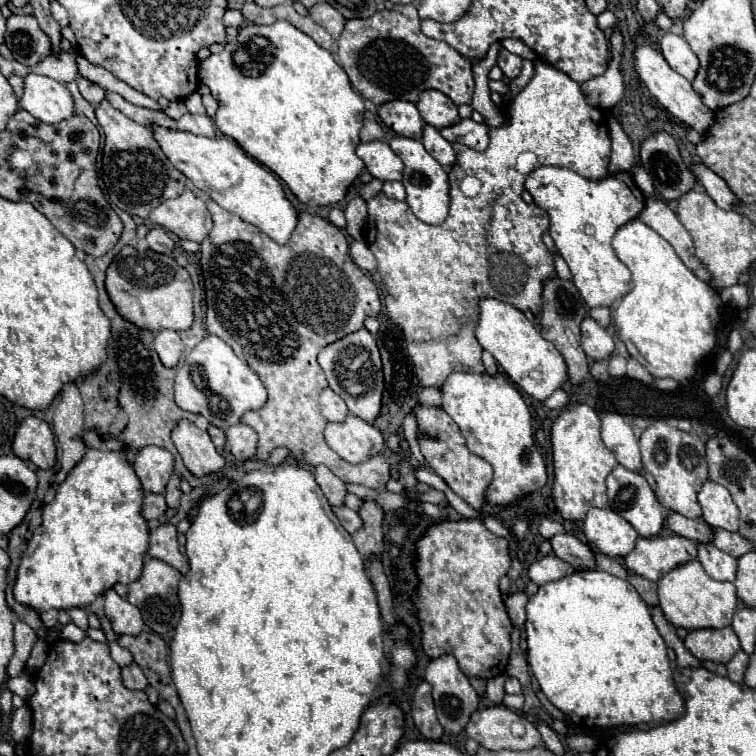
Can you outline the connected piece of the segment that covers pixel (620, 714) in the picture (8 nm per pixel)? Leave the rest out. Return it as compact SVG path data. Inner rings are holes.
M590 569L540 585L526 605L528 664L542 693L580 729L674 721L684 713L684 701L674 685L666 643L652 623L650 609L624 579Z

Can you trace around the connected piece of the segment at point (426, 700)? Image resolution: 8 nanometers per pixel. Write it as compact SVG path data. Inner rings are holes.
M422 681L416 687L414 699L412 699L412 717L414 717L414 723L416 723L418 731L426 739L440 739L442 737L442 727L440 727L440 723L436 719L436 711L434 711L430 689L432 687L426 681Z

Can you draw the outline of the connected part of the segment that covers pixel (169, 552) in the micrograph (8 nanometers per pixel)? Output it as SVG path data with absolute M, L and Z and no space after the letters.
M170 523L160 525L150 533L150 547L148 555L160 561L166 561L168 565L176 567L180 573L186 573L190 569L186 555L178 551L178 539L176 539L176 527Z

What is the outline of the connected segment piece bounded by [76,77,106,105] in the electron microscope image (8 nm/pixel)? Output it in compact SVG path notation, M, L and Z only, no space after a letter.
M78 77L76 83L78 83L78 89L80 89L82 97L84 97L86 101L90 101L92 105L98 105L98 103L104 99L104 93L106 93L106 91L104 91L102 87L90 83L90 81L84 79L84 77Z

